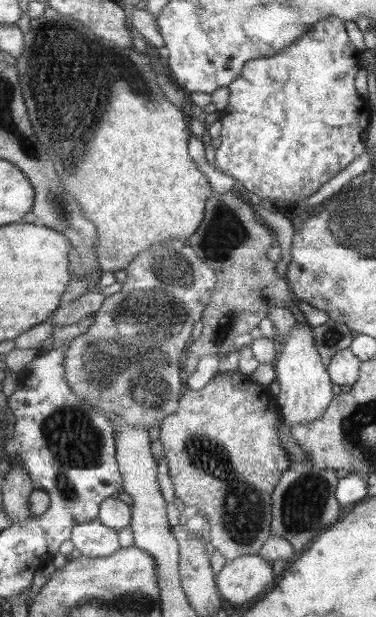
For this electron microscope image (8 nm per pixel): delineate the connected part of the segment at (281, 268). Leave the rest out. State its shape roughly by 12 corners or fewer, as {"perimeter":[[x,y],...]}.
{"perimeter":[[263,206],[255,212],[274,229],[282,249],[277,261],[280,277],[285,277],[293,259],[295,230],[292,219],[281,211],[272,213]]}

